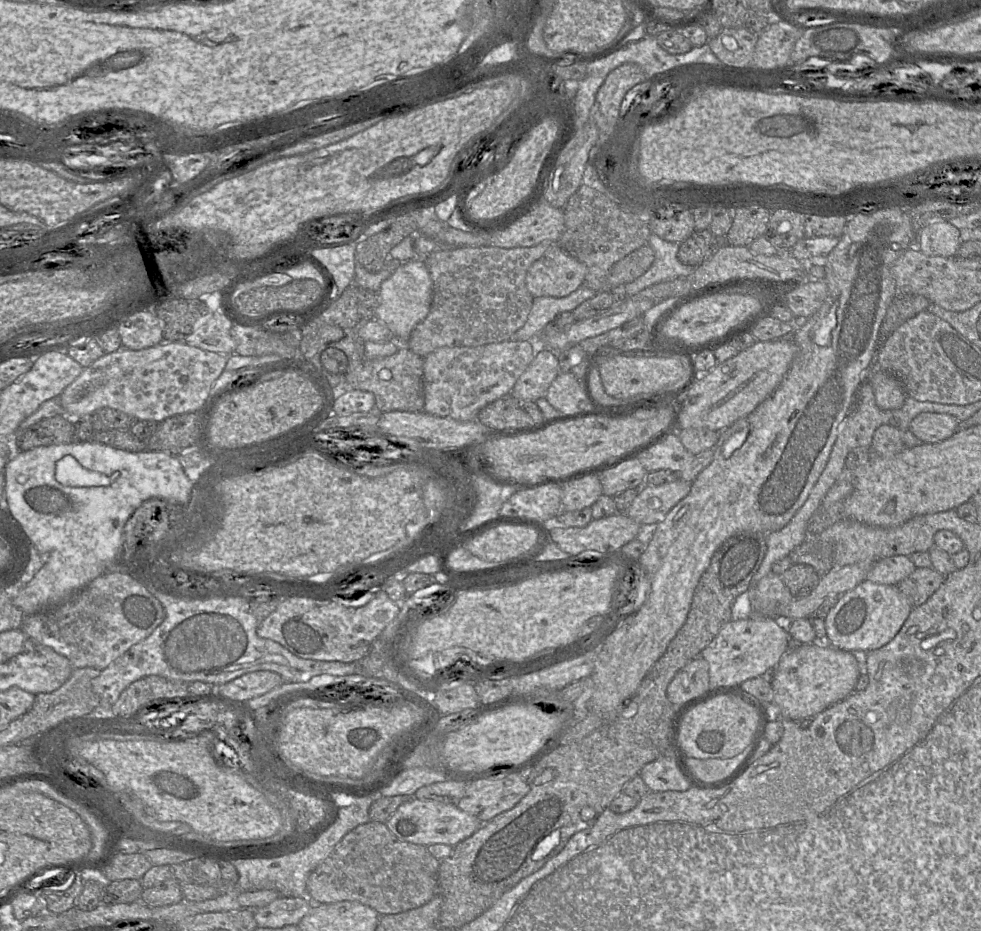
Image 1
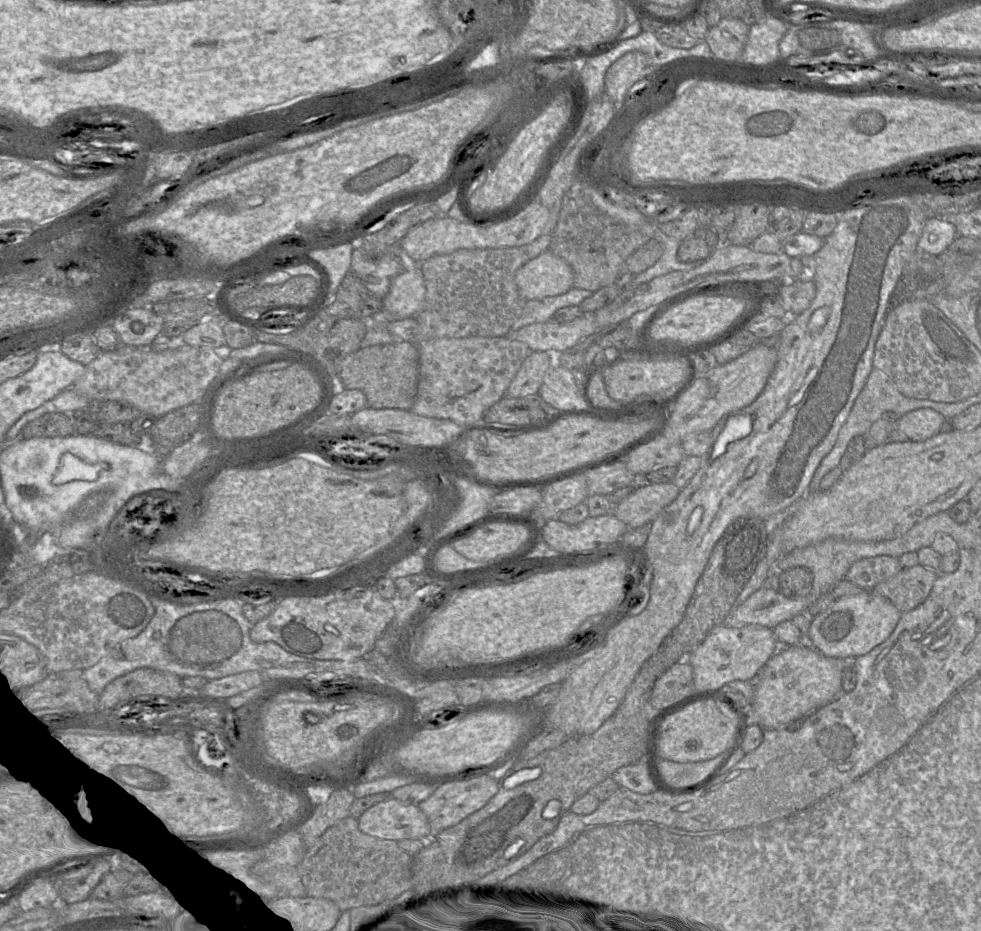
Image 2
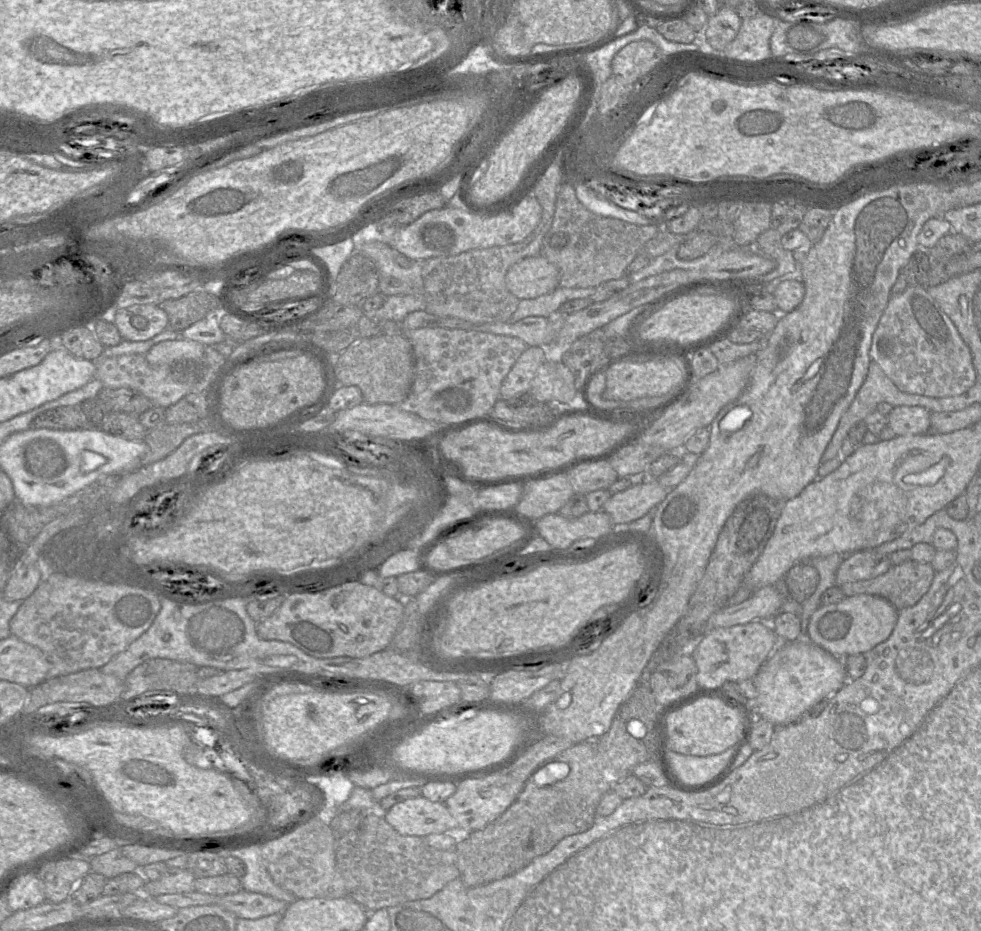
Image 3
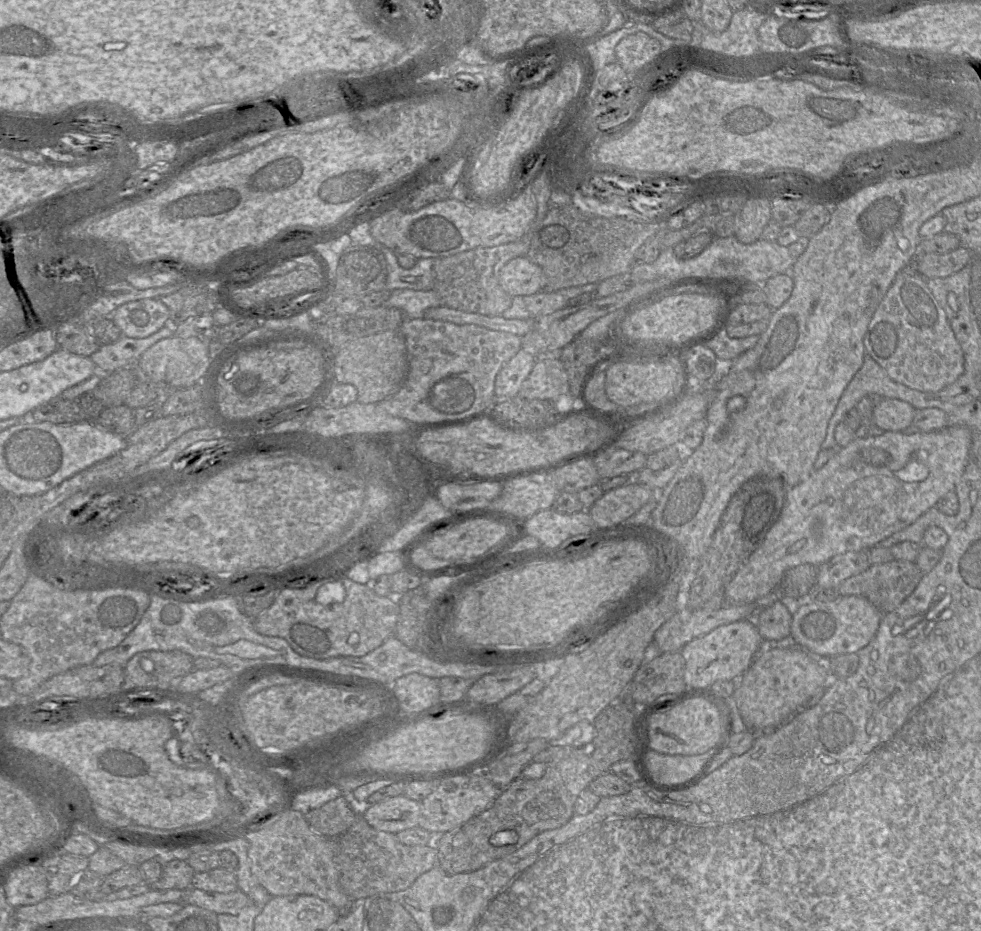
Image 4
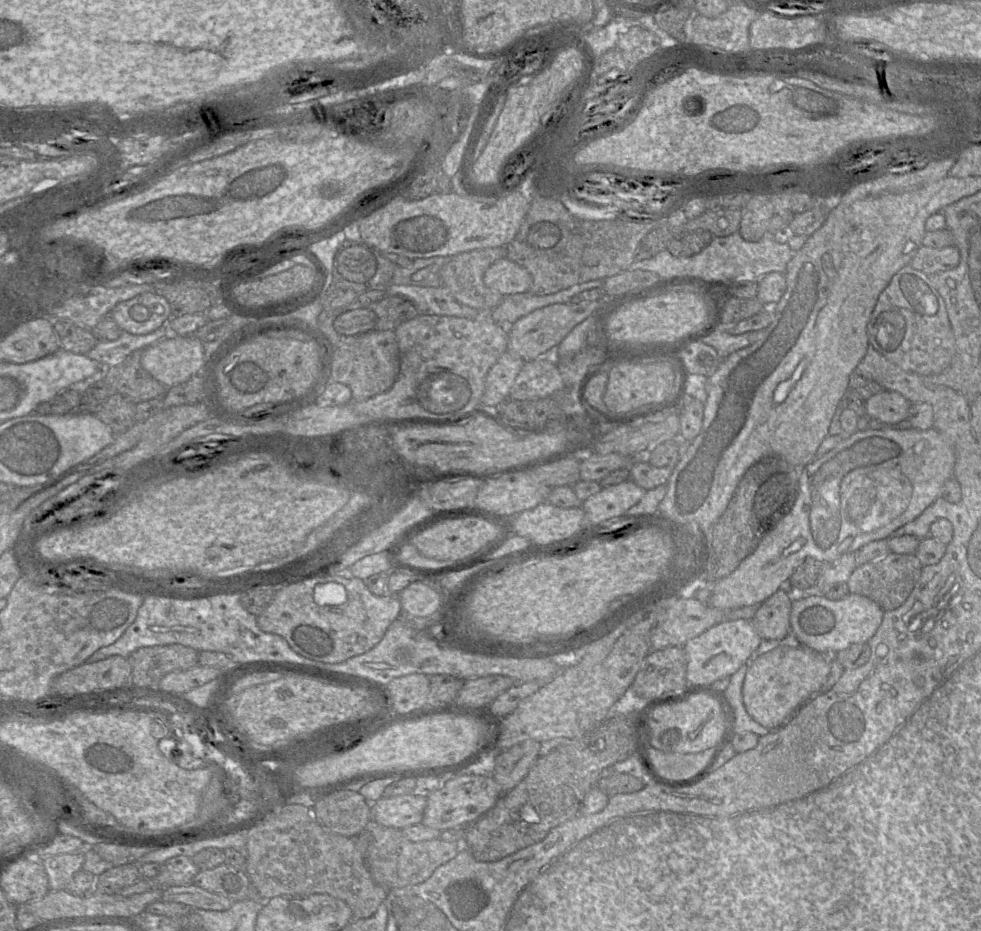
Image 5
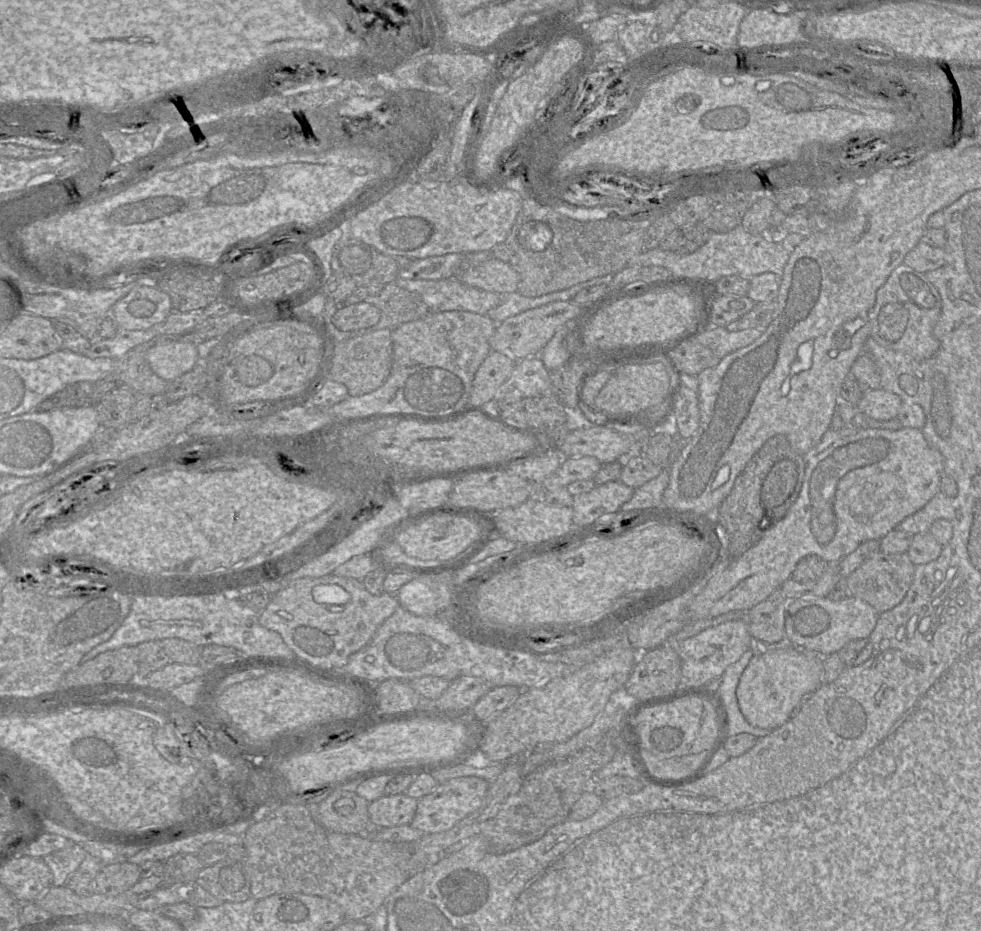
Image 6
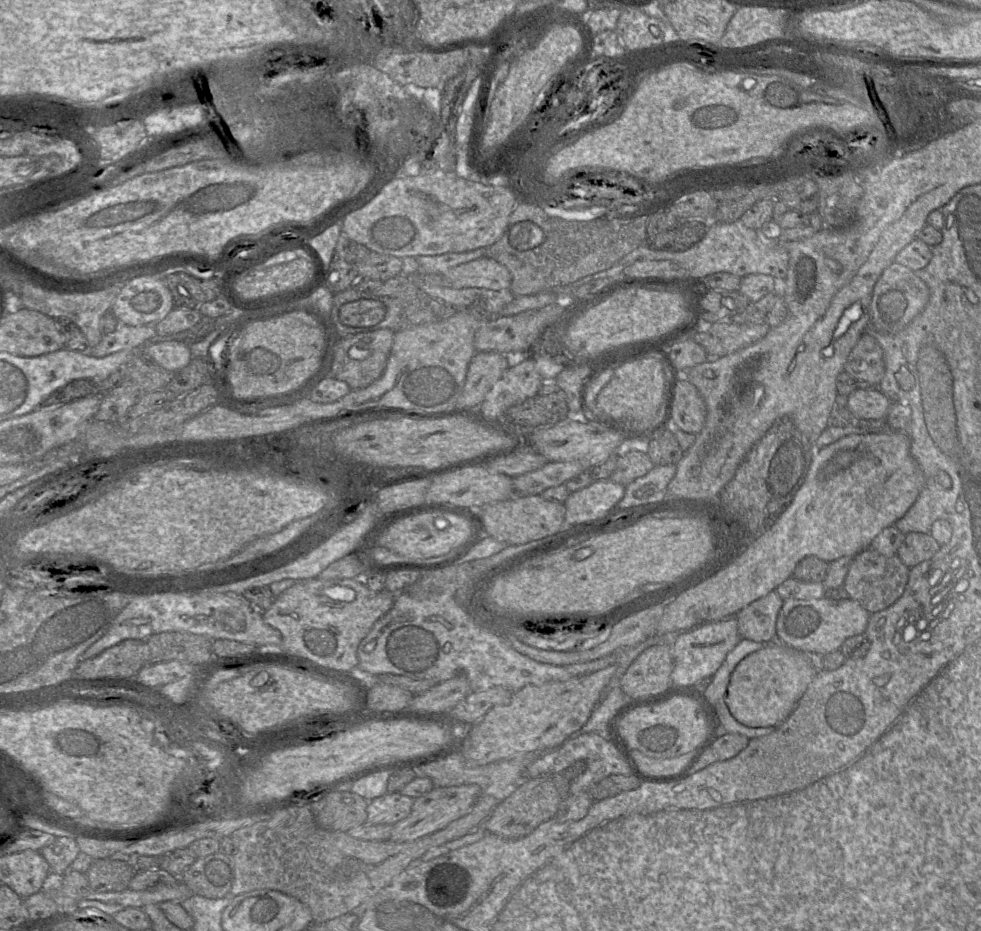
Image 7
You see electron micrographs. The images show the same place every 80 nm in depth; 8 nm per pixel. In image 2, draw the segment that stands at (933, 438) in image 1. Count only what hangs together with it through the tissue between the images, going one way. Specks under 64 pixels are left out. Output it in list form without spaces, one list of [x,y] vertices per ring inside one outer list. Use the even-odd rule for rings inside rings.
[[[920,408],[901,416],[897,421],[897,429],[908,440],[924,441],[944,431],[948,420],[930,408]]]

